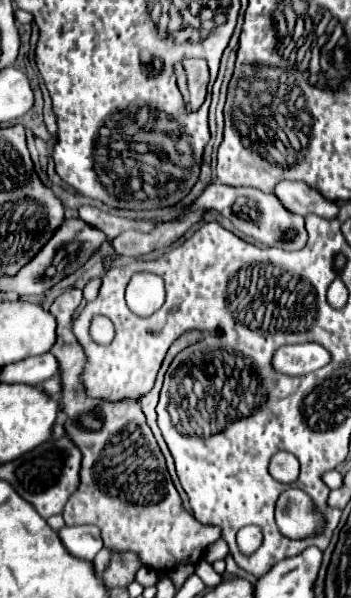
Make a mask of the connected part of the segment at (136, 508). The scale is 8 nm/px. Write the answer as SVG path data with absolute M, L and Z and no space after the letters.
M74 288L52 303L52 313L58 321L58 339L50 351L56 355L60 363L58 375L62 377L64 383L60 407L68 415L66 433L80 447L84 455L82 471L80 471L80 487L66 503L64 521L66 525L98 525L104 547L110 549L110 553L132 551L138 555L142 565L154 571L170 571L180 563L196 565L204 557L206 547L220 539L220 527L202 525L190 513L184 515L182 499L172 483L170 473L166 475L164 455L146 423L146 417L140 409L140 401L122 399L122 403L110 403L106 399L90 399L86 395L86 389L82 387L82 367L86 365L86 353L82 351L78 339L74 339L72 335L72 315L78 303L83 300L82 294L82 289Z

